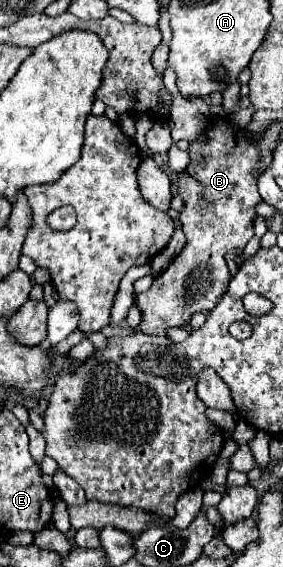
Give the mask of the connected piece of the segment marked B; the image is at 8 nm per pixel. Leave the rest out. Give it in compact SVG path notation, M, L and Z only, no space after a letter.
M215 119L215 125L209 125L195 141L189 143L189 165L183 173L177 175L177 193L183 199L183 209L179 213L179 219L183 223L183 233L187 237L187 245L171 261L171 265L165 269L165 273L157 275L153 279L153 285L147 293L139 293L135 297L135 305L143 315L143 321L139 323L139 331L145 335L159 335L167 337L167 329L173 327L187 327L191 317L195 313L207 313L211 311L223 293L227 291L227 285L231 281L225 255L231 249L245 249L247 241L253 237L253 221L257 217L257 205L263 201L257 191L257 167L261 161L261 143L263 137L253 137L247 129L235 127L229 119Z

